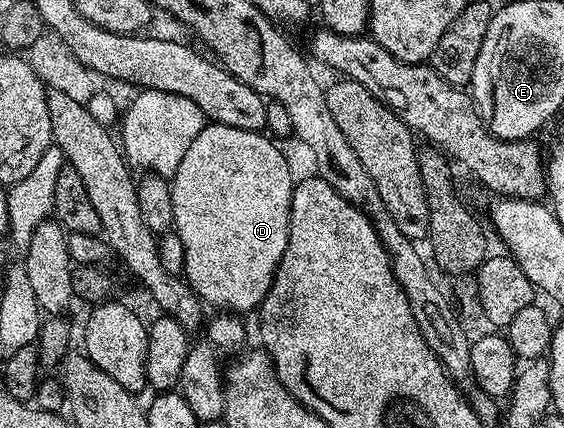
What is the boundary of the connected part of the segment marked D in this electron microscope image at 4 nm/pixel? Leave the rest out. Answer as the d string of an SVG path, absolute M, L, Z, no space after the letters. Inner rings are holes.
M209 122L202 129L202 133L198 133L198 137L194 137L194 141L190 141L190 149L186 149L182 162L178 164L175 175L171 176L170 179L172 200L174 201L174 221L172 226L176 235L182 237L182 245L186 247L186 265L184 266L183 278L187 279L189 285L195 289L197 296L205 304L213 303L216 309L223 309L228 313L255 312L259 308L261 301L266 297L266 293L274 281L276 266L282 261L282 253L286 253L294 178L292 179L292 171L288 168L288 163L284 160L283 153L271 141L273 142L267 134L258 131L247 131L230 125Z

